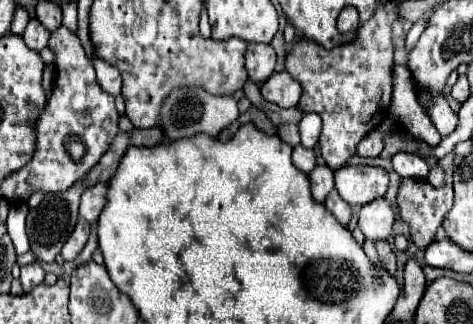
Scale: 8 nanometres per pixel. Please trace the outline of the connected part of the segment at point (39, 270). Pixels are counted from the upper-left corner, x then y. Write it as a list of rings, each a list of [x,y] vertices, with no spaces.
[[[31,263],[21,267],[21,283],[23,283],[23,291],[31,291],[33,287],[37,287],[41,281],[45,279],[45,271],[39,263]]]

